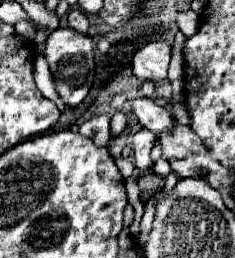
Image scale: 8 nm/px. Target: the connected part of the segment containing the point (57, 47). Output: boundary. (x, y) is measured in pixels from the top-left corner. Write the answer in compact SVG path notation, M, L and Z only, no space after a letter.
M57 28L49 34L47 46L45 46L45 58L51 66L51 72L55 76L57 92L65 106L79 106L83 98L89 94L95 78L95 44L91 36L77 34L73 28Z

